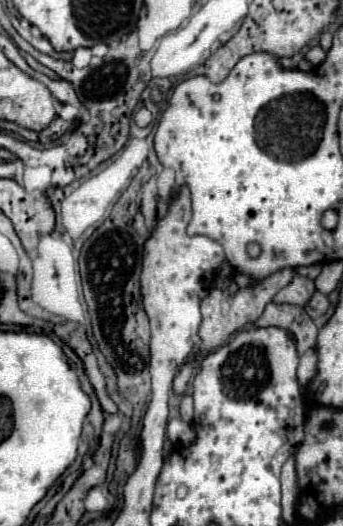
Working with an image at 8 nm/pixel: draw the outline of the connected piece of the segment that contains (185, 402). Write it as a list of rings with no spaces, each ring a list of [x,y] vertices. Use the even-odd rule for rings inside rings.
[[[186,394],[182,396],[182,404],[180,404],[180,416],[184,422],[192,422],[194,418],[194,408],[192,408],[192,398]]]

